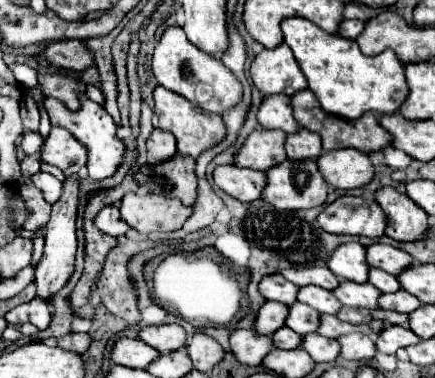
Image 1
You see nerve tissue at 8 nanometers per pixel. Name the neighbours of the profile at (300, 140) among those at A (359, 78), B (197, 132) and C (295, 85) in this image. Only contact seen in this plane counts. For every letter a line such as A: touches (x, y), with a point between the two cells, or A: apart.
A: apart
B: apart
C: apart

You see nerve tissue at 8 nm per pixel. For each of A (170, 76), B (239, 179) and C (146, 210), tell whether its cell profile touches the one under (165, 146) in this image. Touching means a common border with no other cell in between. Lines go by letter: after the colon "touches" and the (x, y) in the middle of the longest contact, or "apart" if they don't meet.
A: apart
B: apart
C: apart

